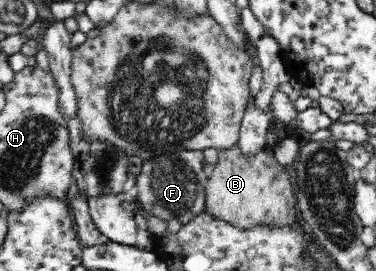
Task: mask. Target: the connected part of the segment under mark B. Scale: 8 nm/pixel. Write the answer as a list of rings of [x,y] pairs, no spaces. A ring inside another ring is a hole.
[[[238,144],[218,151],[218,162],[210,169],[206,182],[205,210],[219,220],[236,225],[239,230],[250,230],[258,225],[283,227],[295,222],[298,215],[294,187],[296,178],[290,167],[281,165],[273,149],[264,148],[253,155],[244,155]]]

